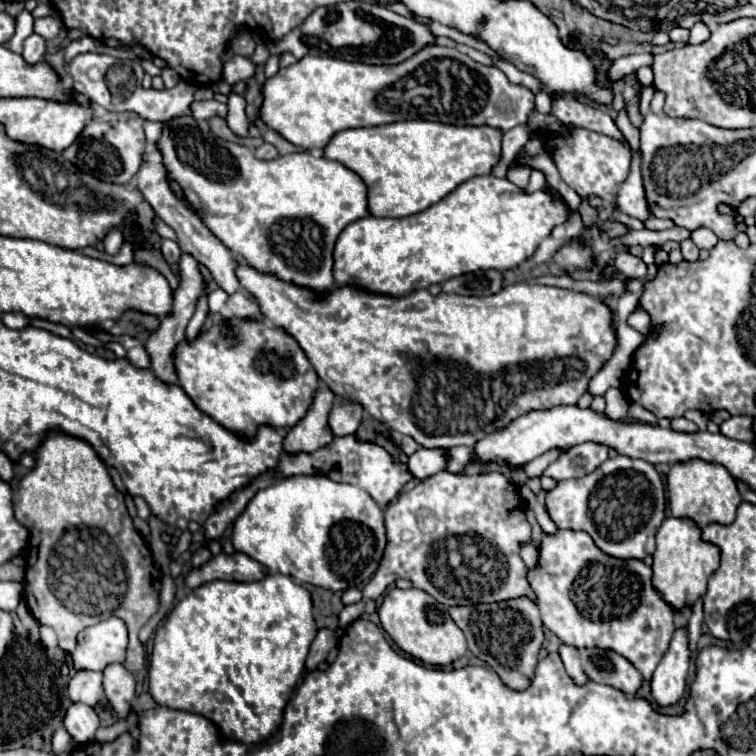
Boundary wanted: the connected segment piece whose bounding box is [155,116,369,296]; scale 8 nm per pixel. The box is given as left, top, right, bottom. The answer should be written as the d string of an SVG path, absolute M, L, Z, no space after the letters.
M173 116L171 120L167 120L163 124L163 132L161 132L159 140L155 142L155 148L163 156L163 166L167 170L167 182L177 182L181 186L181 190L183 190L183 202L187 206L191 206L195 210L195 214L203 220L203 224L207 224L207 228L213 230L213 234L217 234L217 238L221 238L221 242L229 250L233 250L241 260L245 260L253 270L257 270L261 274L271 274L271 276L275 276L279 280L283 280L283 282L289 282L289 284L295 284L295 286L301 286L301 288L309 288L317 296L323 296L323 294L327 294L327 292L333 290L333 246L335 246L335 240L337 240L337 236L341 234L341 230L347 224L351 224L351 222L355 222L355 220L359 220L359 218L363 218L363 216L369 214L367 212L367 190L365 190L365 184L361 182L361 178L355 172L351 172L349 168L341 166L335 160L327 160L323 156L315 158L309 152L277 156L275 160L259 160L259 158L253 156L251 148L217 138L209 130L207 122L203 124L203 130L201 130L201 124L193 116Z

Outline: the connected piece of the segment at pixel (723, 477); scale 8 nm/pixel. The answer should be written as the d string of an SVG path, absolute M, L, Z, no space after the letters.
M687 460L671 466L667 476L669 490L669 508L675 518L689 518L695 526L705 528L707 524L731 524L735 520L737 506L741 504L741 496L735 484L735 478L719 464L703 462L703 460Z

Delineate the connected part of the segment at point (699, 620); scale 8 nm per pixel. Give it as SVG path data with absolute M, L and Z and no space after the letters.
M700 598L692 607L692 614L689 619L687 629L689 636L689 648L692 652L697 651L697 643L702 634L701 626L703 623L703 600Z

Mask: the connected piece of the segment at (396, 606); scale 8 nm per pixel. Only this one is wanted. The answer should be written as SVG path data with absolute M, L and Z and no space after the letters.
M419 588L389 590L383 602L379 604L379 620L381 620L383 630L393 638L393 642L403 652L407 652L409 656L425 664L447 666L467 652L465 636L459 630L459 626L449 618L447 606L437 602L433 596L425 594Z

